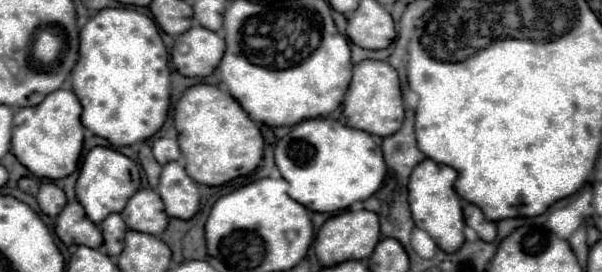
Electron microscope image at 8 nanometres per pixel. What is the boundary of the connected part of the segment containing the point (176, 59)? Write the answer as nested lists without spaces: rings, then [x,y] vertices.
[[[193,26],[185,34],[175,36],[171,60],[183,76],[209,76],[225,50],[223,38],[203,26]]]

